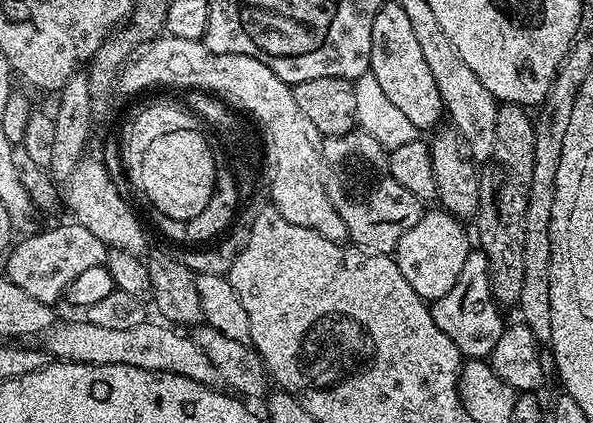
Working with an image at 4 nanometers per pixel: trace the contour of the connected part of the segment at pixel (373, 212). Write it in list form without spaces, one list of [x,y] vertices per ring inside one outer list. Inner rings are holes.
[[[359,127],[346,135],[337,137],[325,137],[322,147],[322,159],[324,160],[324,188],[323,196],[326,198],[331,212],[335,214],[339,221],[346,223],[346,234],[353,237],[355,244],[359,248],[366,249],[370,253],[395,254],[398,247],[398,239],[418,223],[422,212],[422,202],[410,195],[394,175],[390,175],[388,166],[389,150],[384,149],[374,135],[366,135]]]

